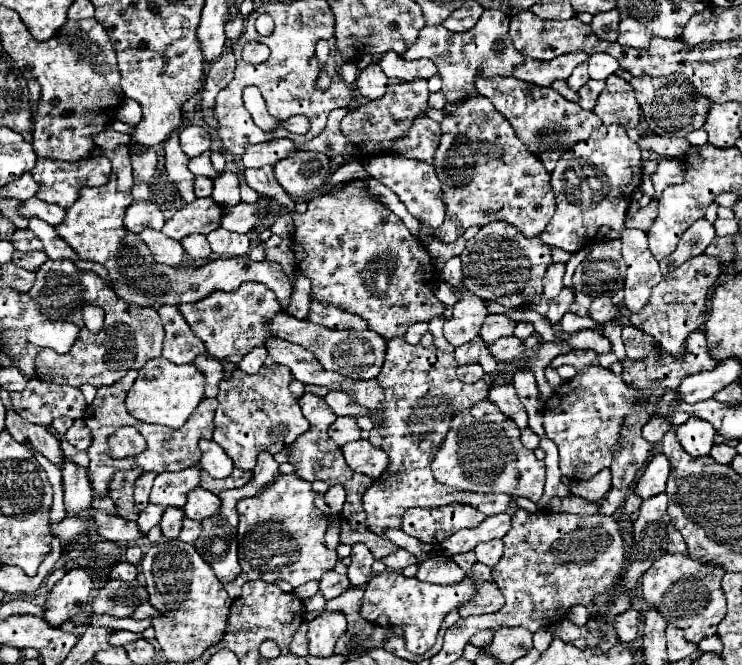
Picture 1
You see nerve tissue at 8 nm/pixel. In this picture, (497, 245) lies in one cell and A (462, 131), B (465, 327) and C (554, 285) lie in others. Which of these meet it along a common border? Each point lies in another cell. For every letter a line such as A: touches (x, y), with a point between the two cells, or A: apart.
A: touches (513, 225)
B: touches (473, 292)
C: touches (543, 277)

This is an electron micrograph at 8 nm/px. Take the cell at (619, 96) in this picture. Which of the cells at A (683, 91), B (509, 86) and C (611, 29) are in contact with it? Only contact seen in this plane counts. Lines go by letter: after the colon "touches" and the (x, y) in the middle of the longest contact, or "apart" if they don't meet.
A: touches (636, 98)
B: touches (597, 116)
C: apart

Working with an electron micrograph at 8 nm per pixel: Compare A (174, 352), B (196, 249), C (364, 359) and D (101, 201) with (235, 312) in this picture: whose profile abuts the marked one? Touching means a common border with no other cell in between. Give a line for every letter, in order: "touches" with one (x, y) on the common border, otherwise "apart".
A: touches (190, 329)
B: apart
C: touches (267, 324)
D: touches (236, 289)

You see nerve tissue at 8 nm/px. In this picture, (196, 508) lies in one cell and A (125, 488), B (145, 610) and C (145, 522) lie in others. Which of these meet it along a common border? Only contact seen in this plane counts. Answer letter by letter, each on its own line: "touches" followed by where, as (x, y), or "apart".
A: apart
B: apart
C: apart

